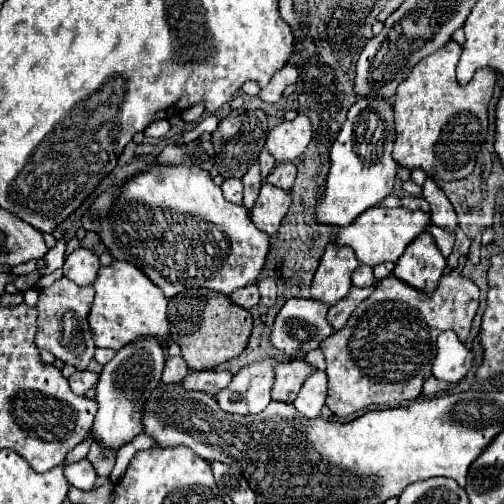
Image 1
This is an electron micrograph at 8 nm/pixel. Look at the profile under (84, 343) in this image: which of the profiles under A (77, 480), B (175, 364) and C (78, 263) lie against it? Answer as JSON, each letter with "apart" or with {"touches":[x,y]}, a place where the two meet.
{"A":"apart","B":"apart","C":{"touches":[76,283]}}

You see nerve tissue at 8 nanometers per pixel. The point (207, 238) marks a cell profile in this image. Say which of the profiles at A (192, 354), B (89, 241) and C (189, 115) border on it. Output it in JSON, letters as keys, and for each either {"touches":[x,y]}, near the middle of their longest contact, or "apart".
{"A":{"touches":[200,288]},"B":{"touches":[101,241]},"C":"apart"}

